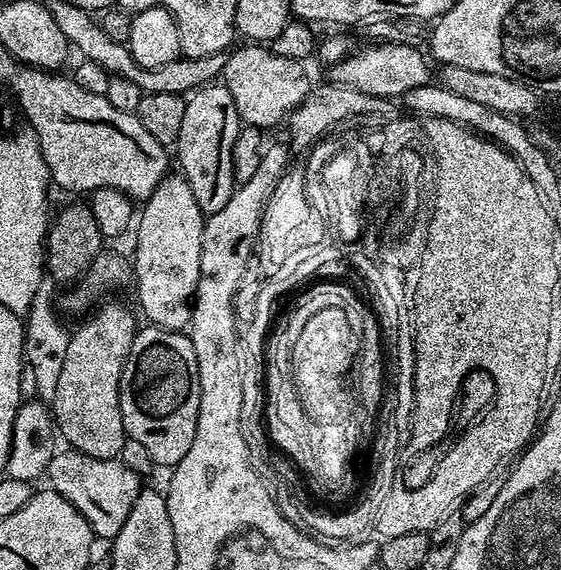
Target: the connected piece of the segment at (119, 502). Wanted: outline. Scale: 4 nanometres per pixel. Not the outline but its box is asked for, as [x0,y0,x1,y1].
[47,447,142,538]

